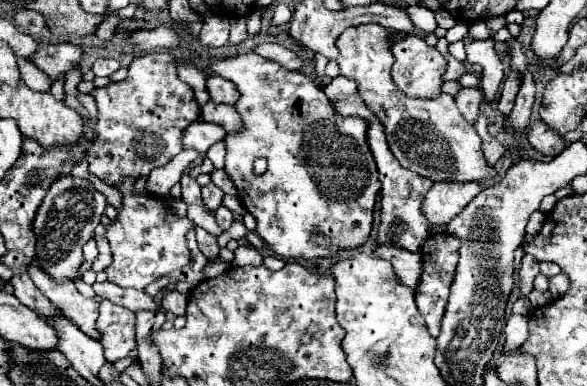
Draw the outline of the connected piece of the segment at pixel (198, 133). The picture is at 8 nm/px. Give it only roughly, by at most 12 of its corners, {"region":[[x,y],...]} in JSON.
{"region":[[191,122],[181,136],[183,150],[207,152],[225,138],[221,126]]}

